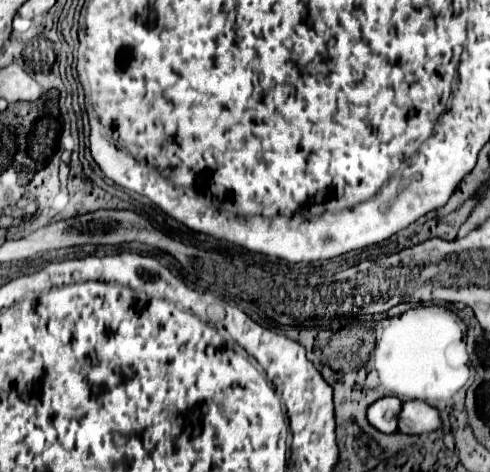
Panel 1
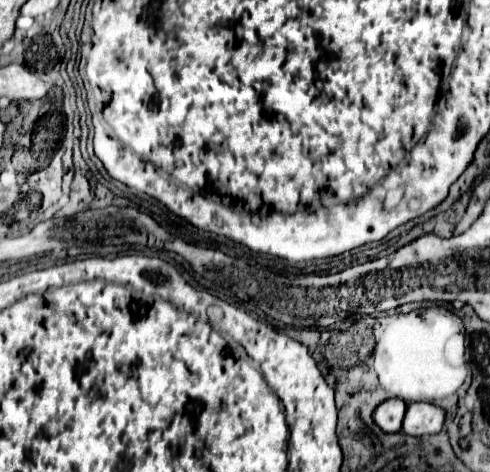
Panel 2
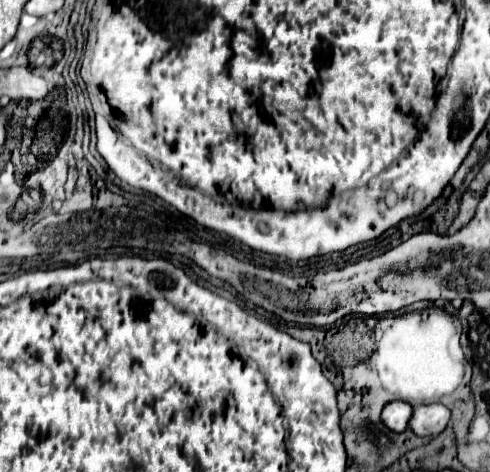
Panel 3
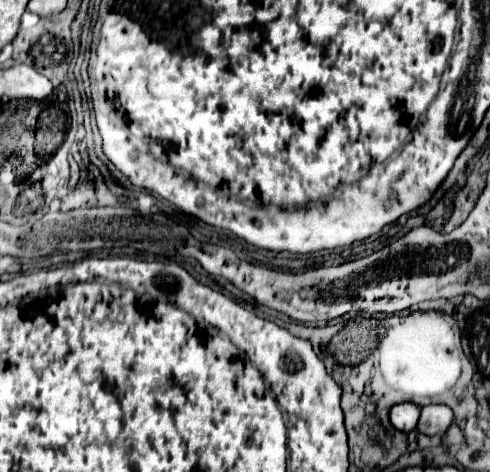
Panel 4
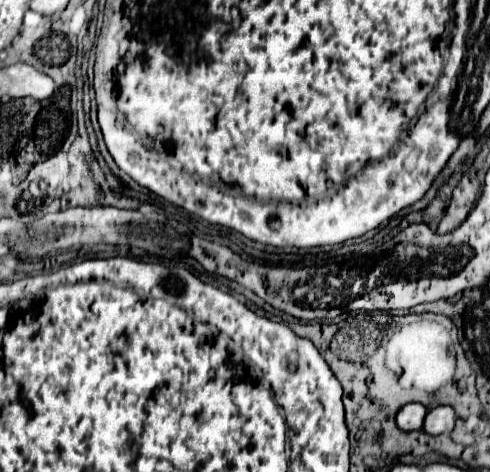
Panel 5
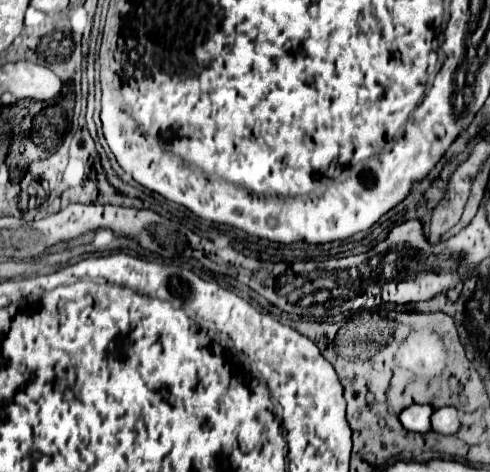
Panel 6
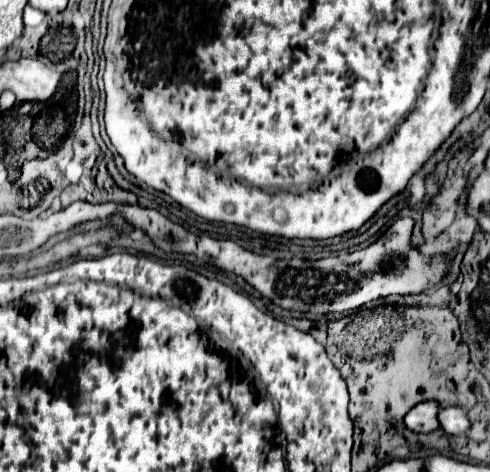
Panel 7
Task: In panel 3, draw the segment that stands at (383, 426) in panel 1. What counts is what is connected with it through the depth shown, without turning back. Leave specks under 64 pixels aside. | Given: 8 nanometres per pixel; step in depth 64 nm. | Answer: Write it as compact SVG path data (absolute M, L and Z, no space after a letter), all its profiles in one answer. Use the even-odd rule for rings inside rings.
M388 402L382 410L382 422L392 432L404 432L408 428L408 416L412 416L412 406L406 402Z

